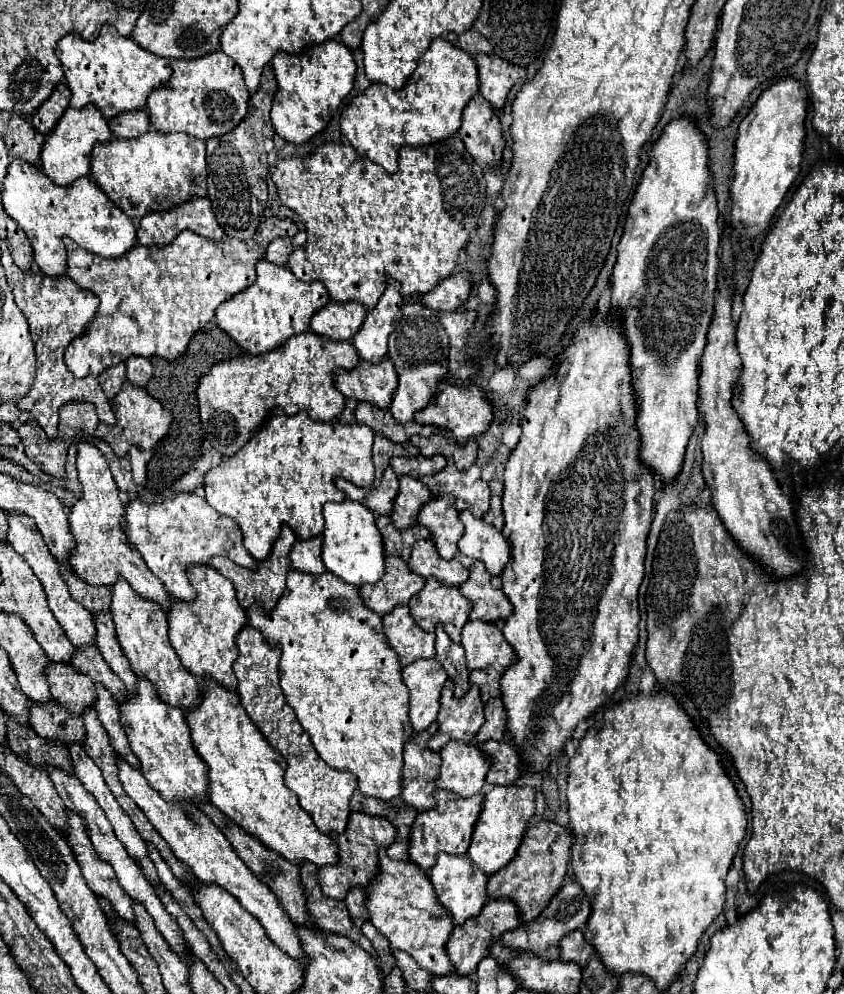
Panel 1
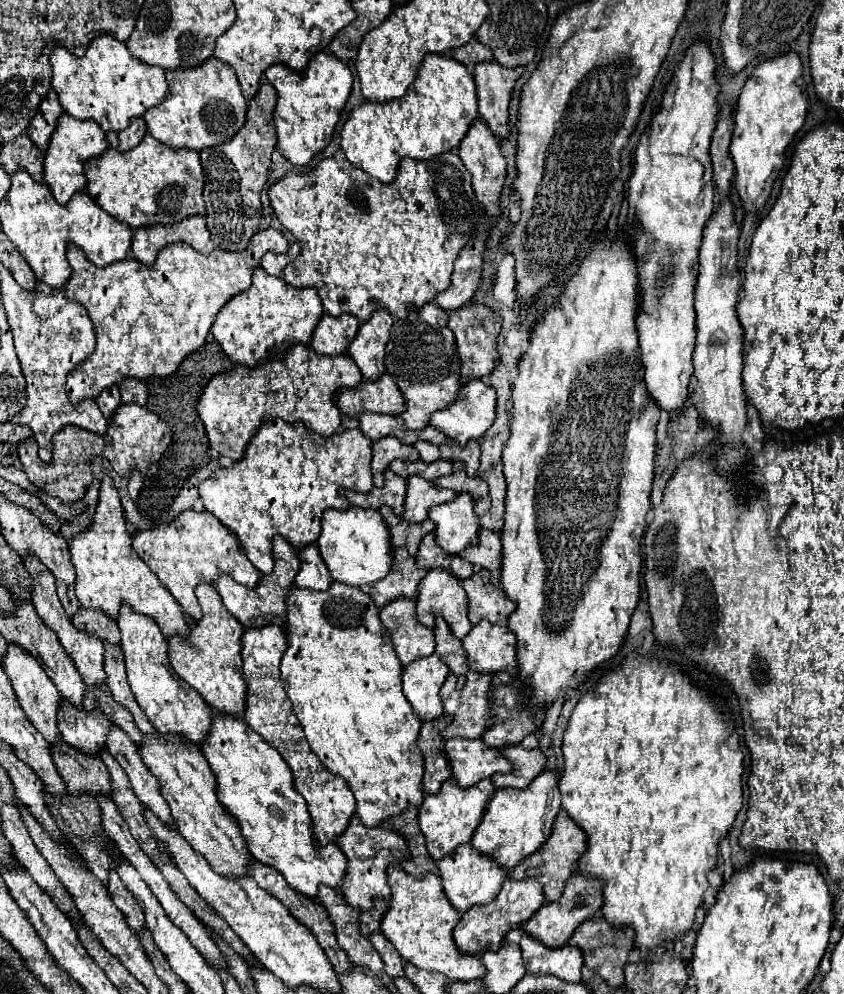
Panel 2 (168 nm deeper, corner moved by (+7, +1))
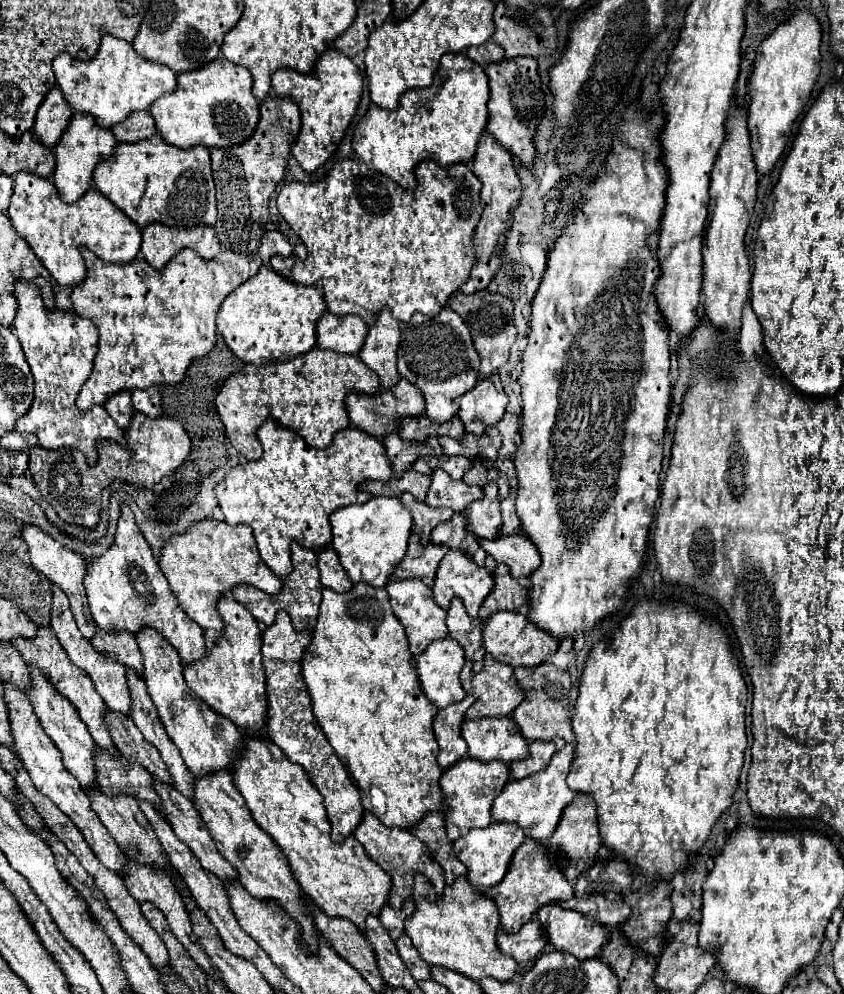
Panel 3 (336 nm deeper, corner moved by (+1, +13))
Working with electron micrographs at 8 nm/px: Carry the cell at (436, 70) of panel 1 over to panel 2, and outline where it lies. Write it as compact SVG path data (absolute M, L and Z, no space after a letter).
M427 53L403 99L393 99L391 103L363 101L351 111L341 127L341 149L353 165L383 183L391 183L399 159L429 159L457 149L477 115L475 83L467 67L449 55Z

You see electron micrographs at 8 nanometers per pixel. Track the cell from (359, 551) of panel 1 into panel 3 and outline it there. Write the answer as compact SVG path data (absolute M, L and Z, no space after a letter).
M371 497L363 505L349 505L331 515L333 525L333 549L339 553L339 561L353 583L369 581L363 575L365 567L375 565L373 587L385 587L389 575L395 571L399 561L403 559L413 527L413 517L409 509L397 497Z

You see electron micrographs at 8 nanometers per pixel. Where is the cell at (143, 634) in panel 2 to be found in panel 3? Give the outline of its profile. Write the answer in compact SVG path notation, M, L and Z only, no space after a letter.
M143 629L137 635L145 663L145 685L159 711L167 735L181 751L183 761L195 777L205 777L209 771L231 769L233 761L243 753L243 733L225 717L209 709L201 699L189 699L189 687L183 679L183 665L177 651L155 629Z

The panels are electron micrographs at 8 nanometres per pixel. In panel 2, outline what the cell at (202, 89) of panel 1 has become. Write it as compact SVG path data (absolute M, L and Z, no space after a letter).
M209 57L195 69L169 69L165 75L169 83L167 97L143 115L147 131L155 139L169 147L189 147L201 151L205 147L215 147L229 141L243 127L247 101L231 65L219 61L217 57Z

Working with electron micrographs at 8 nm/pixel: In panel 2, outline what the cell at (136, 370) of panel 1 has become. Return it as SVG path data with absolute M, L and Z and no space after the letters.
M125 377L121 381L119 389L121 389L123 403L139 403L139 405L145 405L145 401L147 401L145 381L141 381L137 377Z

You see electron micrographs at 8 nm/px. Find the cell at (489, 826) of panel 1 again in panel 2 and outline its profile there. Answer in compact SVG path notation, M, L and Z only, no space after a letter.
M543 771L525 789L497 789L485 809L485 815L471 839L473 849L495 859L499 867L511 869L521 859L529 857L543 845L551 833L551 825L561 807L561 793L557 789L557 775Z

